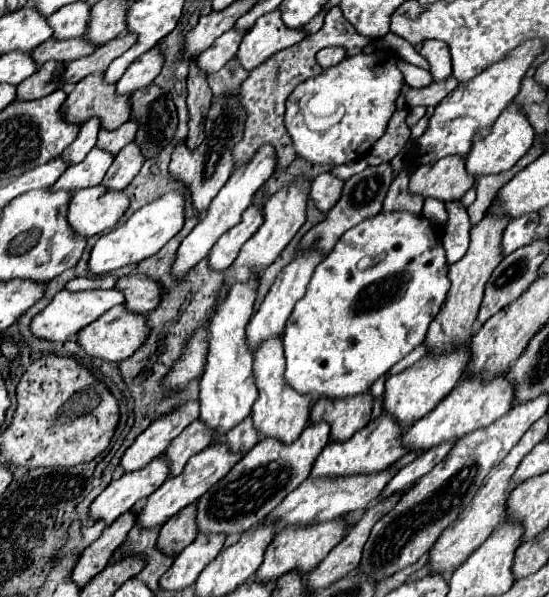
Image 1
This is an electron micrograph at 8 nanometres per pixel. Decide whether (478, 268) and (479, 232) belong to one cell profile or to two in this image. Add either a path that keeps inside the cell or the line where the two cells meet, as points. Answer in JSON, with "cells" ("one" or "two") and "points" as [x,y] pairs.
{"cells":"one","points":[[481,250]]}

